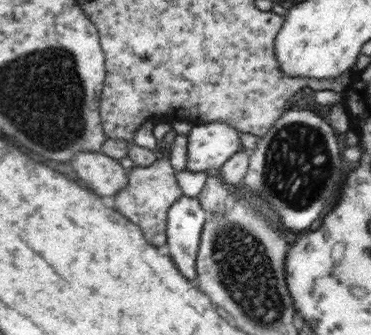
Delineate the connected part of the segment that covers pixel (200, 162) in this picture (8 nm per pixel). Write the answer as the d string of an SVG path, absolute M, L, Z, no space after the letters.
M209 122L193 124L186 134L185 171L201 172L219 168L239 150L237 129L231 124Z

